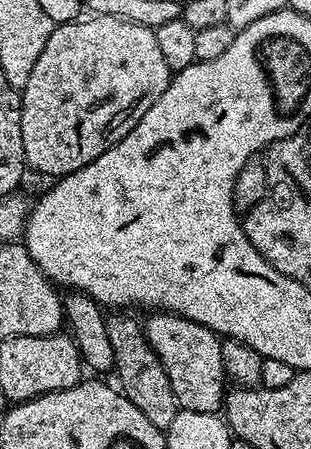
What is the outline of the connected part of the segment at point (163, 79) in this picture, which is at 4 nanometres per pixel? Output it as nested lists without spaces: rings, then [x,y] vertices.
[[[90,16],[71,20],[68,24],[55,25],[50,38],[46,38],[46,47],[42,49],[42,54],[38,54],[38,62],[34,62],[34,70],[30,70],[30,78],[26,78],[26,86],[20,92],[22,150],[25,165],[31,171],[33,168],[34,171],[41,172],[44,176],[52,176],[51,178],[59,178],[74,170],[82,170],[82,166],[86,166],[90,162],[94,162],[94,158],[106,154],[106,150],[110,150],[110,146],[114,146],[122,138],[126,138],[126,134],[130,134],[130,130],[134,130],[134,126],[138,126],[142,114],[146,114],[146,110],[150,110],[150,106],[154,106],[154,102],[158,102],[158,98],[162,98],[162,94],[168,88],[168,81],[172,79],[173,75],[172,69],[168,68],[166,61],[162,59],[155,31],[138,22],[123,20],[120,16]]]

